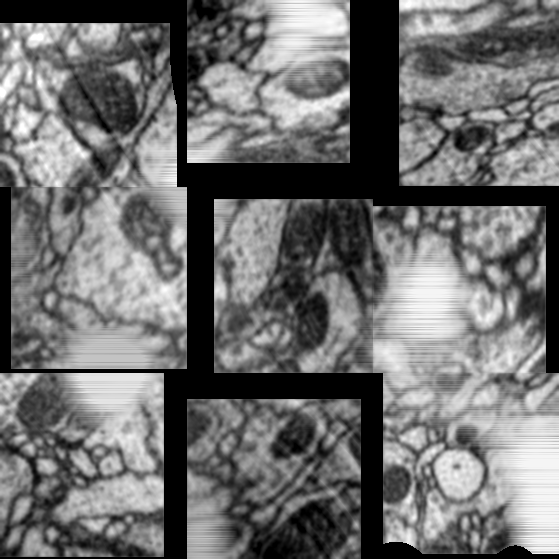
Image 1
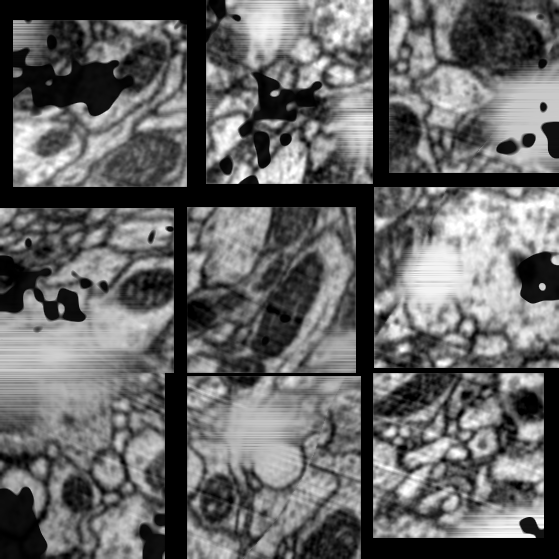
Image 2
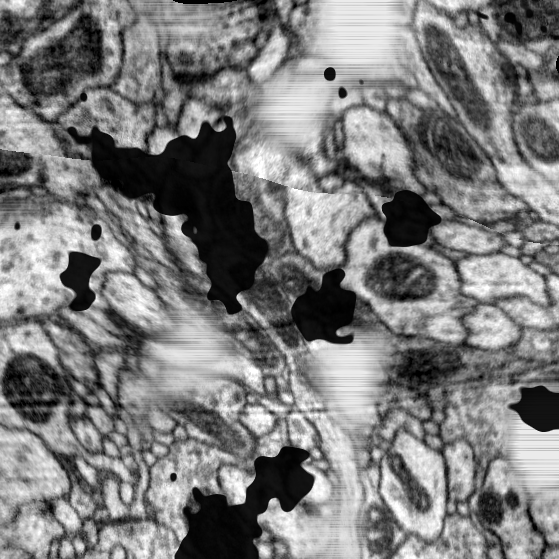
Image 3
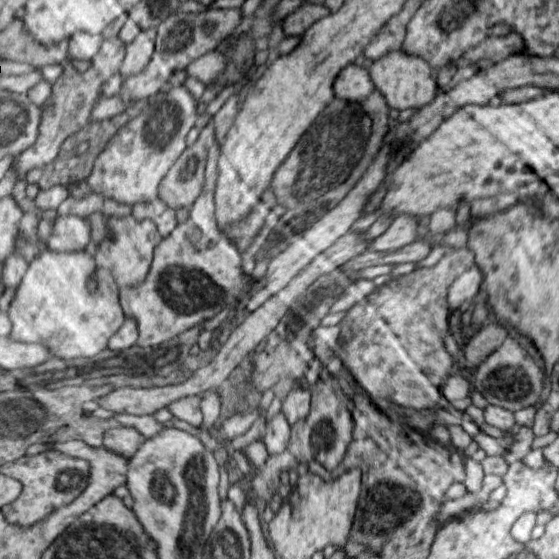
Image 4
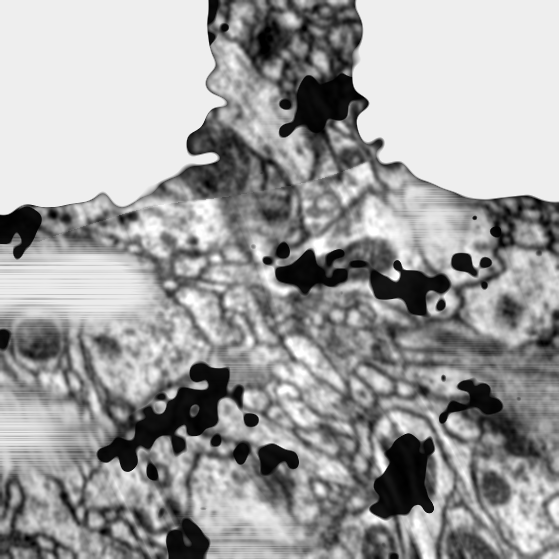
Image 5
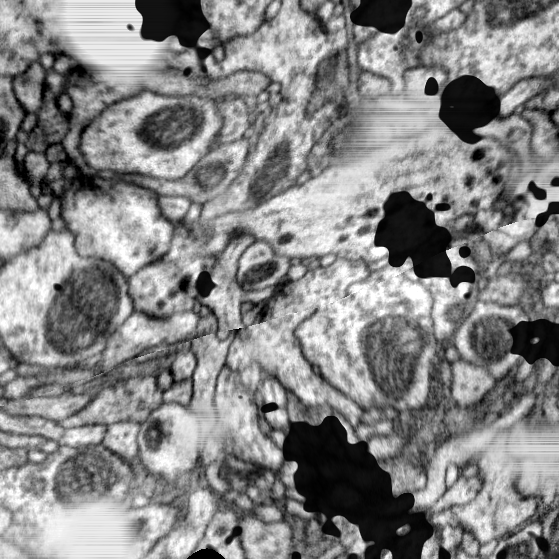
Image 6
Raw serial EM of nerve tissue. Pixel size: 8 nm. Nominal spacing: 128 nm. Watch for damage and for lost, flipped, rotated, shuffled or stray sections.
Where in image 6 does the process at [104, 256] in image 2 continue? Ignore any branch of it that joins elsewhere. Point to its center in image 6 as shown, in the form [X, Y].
[50, 311]

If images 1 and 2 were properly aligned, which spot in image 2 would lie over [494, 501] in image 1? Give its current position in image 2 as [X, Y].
[299, 509]

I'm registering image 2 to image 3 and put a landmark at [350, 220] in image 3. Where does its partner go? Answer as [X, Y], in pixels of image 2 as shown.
[226, 226]

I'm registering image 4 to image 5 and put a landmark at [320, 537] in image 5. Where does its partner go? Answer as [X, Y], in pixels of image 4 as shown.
[275, 555]

